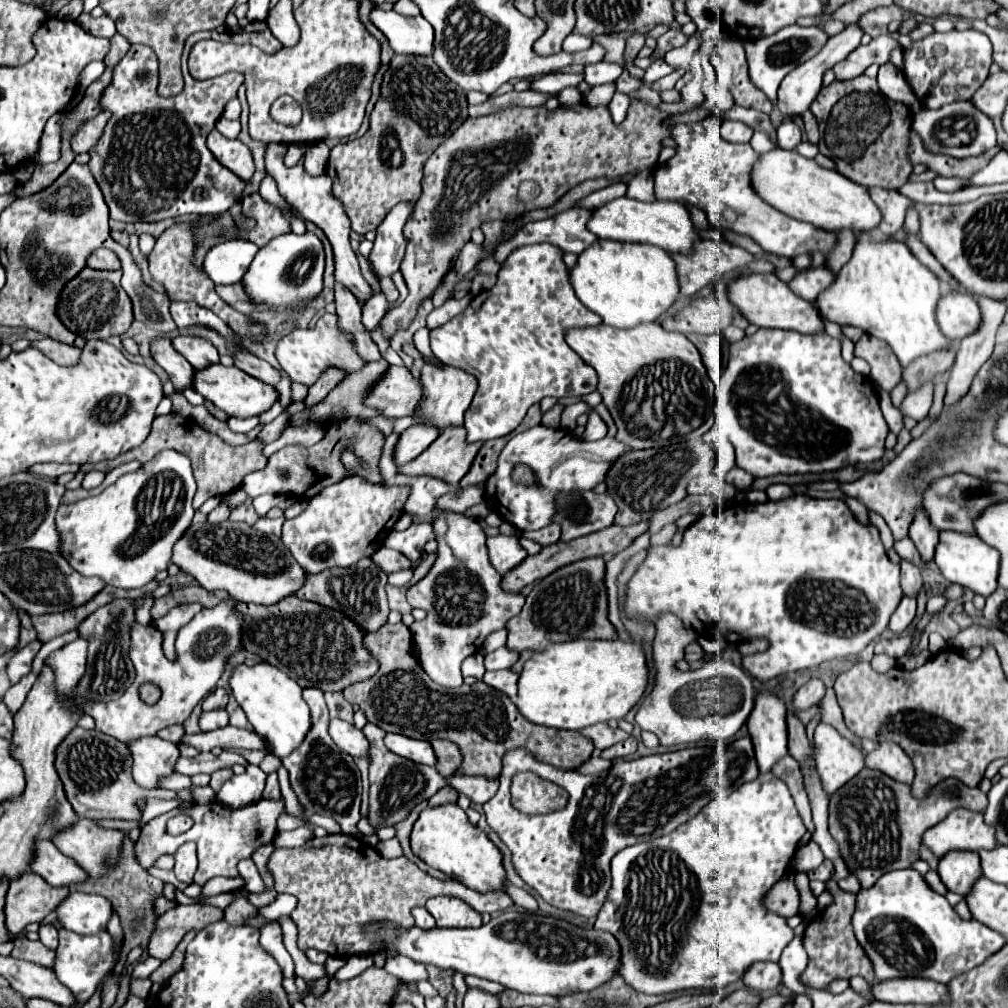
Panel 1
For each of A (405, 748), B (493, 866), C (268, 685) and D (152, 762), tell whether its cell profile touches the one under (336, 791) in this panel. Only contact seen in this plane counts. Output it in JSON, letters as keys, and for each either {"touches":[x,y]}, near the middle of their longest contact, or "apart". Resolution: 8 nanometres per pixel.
{"A":"apart","B":"apart","C":{"touches":[309,729]},"D":"apart"}

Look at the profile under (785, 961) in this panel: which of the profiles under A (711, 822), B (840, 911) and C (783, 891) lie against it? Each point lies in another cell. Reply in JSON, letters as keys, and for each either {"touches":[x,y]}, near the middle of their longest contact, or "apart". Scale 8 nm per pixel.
{"A":{"touches":[784,949]},"B":{"touches":[807,962]},"C":"apart"}

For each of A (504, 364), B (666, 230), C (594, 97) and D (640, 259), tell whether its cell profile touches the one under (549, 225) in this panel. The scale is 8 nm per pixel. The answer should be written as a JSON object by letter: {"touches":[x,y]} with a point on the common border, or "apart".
{"A":{"touches":[532,245]},"B":{"touches":[589,227]},"C":"apart","D":{"touches":[588,246]}}

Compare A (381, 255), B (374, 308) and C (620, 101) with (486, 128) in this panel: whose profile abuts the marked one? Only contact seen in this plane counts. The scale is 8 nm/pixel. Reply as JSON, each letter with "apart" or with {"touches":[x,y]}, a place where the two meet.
{"A":{"touches":[405,237]},"B":{"touches":[385,314]},"C":{"touches":[622,120]}}

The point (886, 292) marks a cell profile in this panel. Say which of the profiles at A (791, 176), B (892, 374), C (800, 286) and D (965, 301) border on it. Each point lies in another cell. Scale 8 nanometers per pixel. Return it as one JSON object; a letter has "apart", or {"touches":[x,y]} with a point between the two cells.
{"A":{"touches":[864,232]},"B":{"touches":[888,345]},"C":{"touches":[826,288]},"D":{"touches":[937,321]}}

